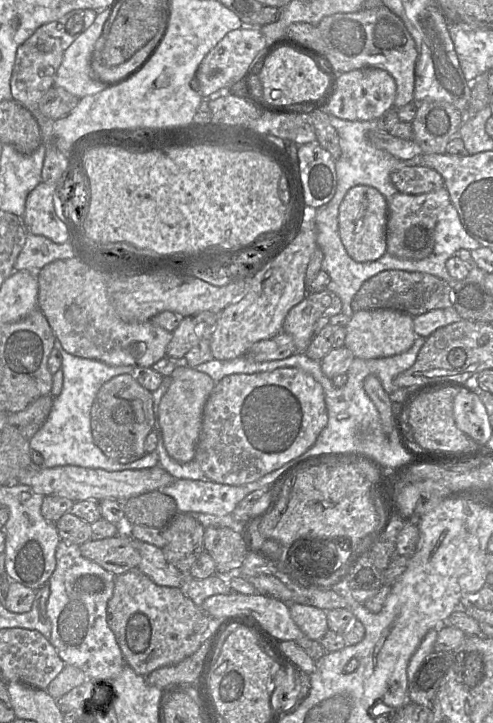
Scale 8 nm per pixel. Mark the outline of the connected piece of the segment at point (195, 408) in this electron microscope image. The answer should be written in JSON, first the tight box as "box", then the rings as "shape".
{"box":[159,366,216,463],"shape":[[[189,366],[176,367],[171,377],[172,382],[159,404],[159,423],[169,456],[187,463],[195,458],[204,406],[216,383],[209,375]]]}

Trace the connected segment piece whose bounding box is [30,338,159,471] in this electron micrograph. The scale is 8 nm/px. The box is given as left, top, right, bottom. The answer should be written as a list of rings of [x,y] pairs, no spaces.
[[[56,338],[54,348],[62,355],[63,389],[54,397],[51,412],[42,427],[30,440],[30,448],[43,456],[42,467],[74,465],[87,468],[100,468],[107,471],[139,470],[159,465],[156,452],[144,454],[140,459],[121,464],[107,457],[94,443],[90,411],[96,395],[102,385],[115,376],[132,374],[134,367],[140,366],[110,366],[101,361],[74,356],[64,350]]]

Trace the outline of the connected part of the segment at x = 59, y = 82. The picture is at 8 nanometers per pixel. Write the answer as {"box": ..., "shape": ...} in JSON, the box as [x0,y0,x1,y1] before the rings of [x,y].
{"box":[54,7,111,98],"shape":[[[111,7],[97,13],[92,25],[82,32],[65,50],[62,62],[55,75],[54,85],[82,98],[99,93],[106,86],[92,79],[88,62],[93,58],[96,41],[102,34],[105,22],[109,19]]]}

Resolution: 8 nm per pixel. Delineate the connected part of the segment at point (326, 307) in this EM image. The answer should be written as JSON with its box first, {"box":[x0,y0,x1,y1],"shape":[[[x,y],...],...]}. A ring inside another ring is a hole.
{"box":[283,289,341,352],"shape":[[[328,289],[308,293],[287,314],[283,331],[292,336],[297,352],[305,352],[313,339],[329,324],[331,317],[341,312],[341,299]]]}

